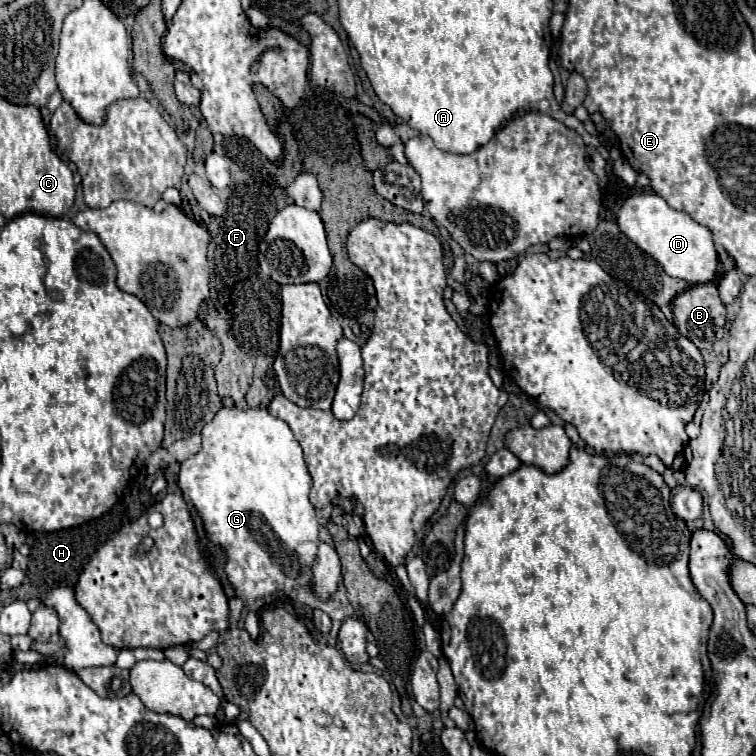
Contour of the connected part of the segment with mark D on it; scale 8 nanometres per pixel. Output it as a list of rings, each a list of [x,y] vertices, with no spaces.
[[[652,191],[634,193],[622,203],[616,223],[620,231],[642,251],[652,255],[670,277],[684,279],[692,285],[710,283],[714,279],[718,255],[712,243],[712,233],[704,225],[696,223],[686,211],[672,209],[660,195]]]

